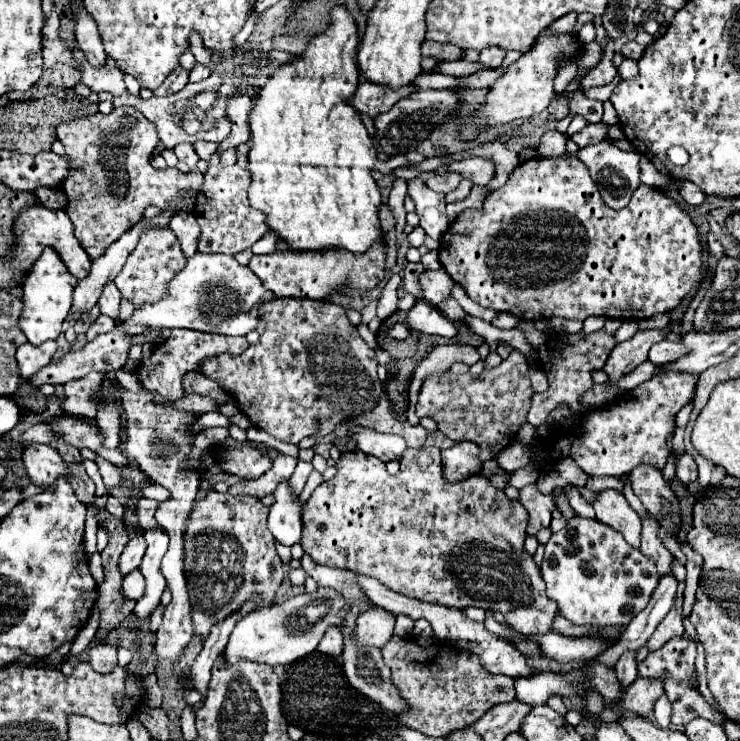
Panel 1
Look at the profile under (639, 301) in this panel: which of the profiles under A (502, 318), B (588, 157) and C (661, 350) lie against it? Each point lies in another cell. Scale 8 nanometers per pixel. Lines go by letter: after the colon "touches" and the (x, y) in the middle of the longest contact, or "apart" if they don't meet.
A: touches (510, 313)
B: touches (599, 190)
C: apart

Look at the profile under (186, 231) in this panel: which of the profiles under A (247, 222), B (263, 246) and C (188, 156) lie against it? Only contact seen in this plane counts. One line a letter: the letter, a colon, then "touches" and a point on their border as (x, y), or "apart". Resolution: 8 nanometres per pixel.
A: touches (199, 228)
B: apart
C: apart

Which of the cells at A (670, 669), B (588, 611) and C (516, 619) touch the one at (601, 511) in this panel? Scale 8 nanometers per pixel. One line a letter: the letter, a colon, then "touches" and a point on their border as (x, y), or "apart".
A: apart
B: touches (617, 531)
C: apart

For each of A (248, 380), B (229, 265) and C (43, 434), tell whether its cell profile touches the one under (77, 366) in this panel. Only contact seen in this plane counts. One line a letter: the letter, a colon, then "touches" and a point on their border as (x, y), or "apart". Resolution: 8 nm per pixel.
A: apart
B: touches (125, 333)
C: apart

